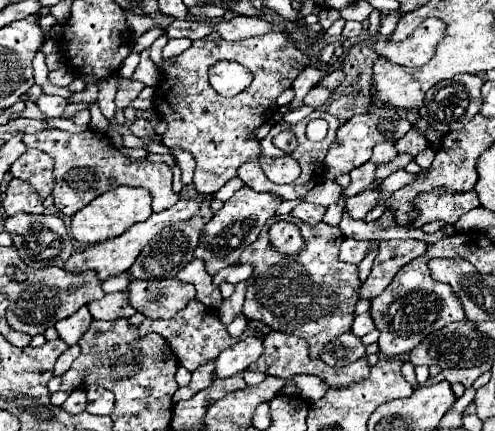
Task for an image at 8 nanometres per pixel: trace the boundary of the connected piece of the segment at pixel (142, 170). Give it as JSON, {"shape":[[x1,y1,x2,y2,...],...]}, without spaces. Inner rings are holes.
{"shape":[[44,130,44,132,36,132,36,134,24,134,24,144,28,148,38,148,42,152,46,152,50,158,54,158,56,168,54,168,54,180,56,186,52,190,54,196,54,206,64,214,64,216,74,216,78,210,82,210,86,204,90,204,96,196,108,192,110,188,116,186,142,186,152,194,152,210,154,212,162,212,172,208,178,202,178,194,172,190,172,170,168,164,154,164,148,158,142,158,138,162,130,162,108,138,108,134,100,132,100,130,86,130,82,134,70,134,64,130]]}

